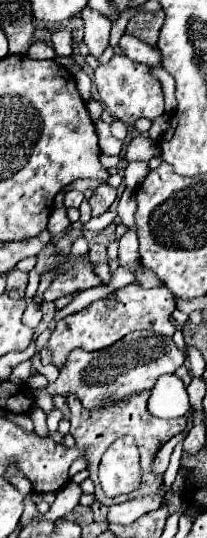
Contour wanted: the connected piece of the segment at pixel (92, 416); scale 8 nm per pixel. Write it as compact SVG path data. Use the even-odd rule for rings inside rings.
M142 391L138 395L134 395L130 401L118 401L118 403L112 403L100 411L86 411L82 409L80 401L76 397L70 397L68 399L68 405L70 405L70 411L72 411L72 437L76 439L76 445L82 447L86 451L86 457L90 461L88 465L88 471L90 471L90 479L94 481L96 485L96 501L102 501L102 505L110 507L110 505L116 505L116 503L124 503L124 501L132 500L138 496L146 496L151 494L162 495L166 493L166 485L164 485L164 477L158 477L152 473L152 463L156 459L156 453L158 449L170 439L174 437L176 433L184 431L186 429L186 423L188 419L186 417L178 417L176 419L160 419L150 415L148 409L146 409L146 401L150 397L150 391ZM124 435L132 435L138 449L140 449L140 465L142 465L142 488L129 493L128 495L121 495L114 497L114 499L108 499L102 489L100 489L100 483L98 483L98 465L100 465L100 457L102 453L118 439L118 437L124 437Z

